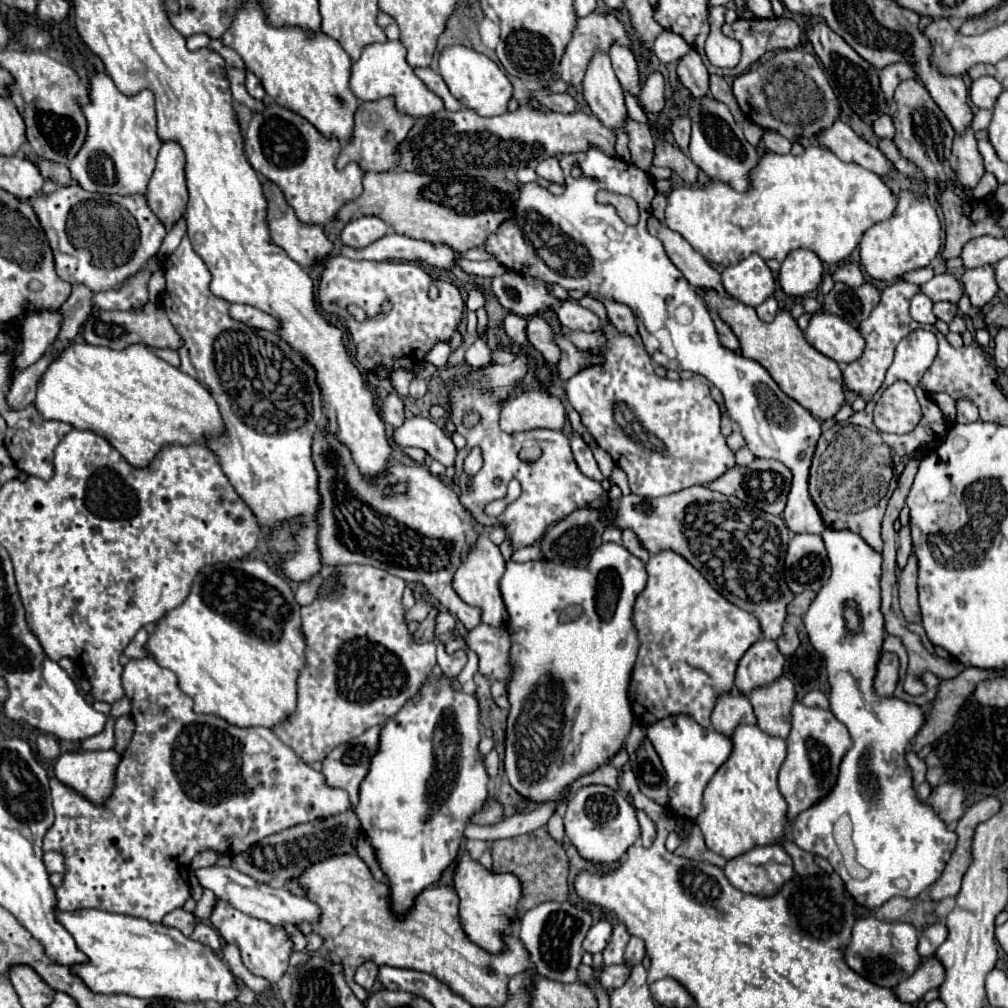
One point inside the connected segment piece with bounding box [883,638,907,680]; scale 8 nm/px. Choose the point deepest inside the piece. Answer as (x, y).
(895, 645)

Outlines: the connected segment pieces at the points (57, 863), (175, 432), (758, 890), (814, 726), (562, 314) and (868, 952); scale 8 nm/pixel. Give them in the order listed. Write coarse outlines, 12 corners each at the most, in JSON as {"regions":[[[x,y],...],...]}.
{"regions":[[[45,852],[47,872],[63,872],[63,858],[57,852]],[[71,344],[35,406],[135,468],[225,424],[149,348]],[[777,844],[729,860],[729,882],[745,894],[773,896],[795,876]],[[793,706],[779,792],[789,818],[835,784],[851,746],[829,712]],[[577,300],[557,310],[561,326],[595,332],[601,320]],[[855,922],[845,962],[895,988],[921,966],[915,926]]]}

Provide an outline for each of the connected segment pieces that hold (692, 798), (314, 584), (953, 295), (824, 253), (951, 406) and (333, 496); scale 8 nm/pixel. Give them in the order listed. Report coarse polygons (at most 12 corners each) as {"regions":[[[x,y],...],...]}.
{"regions":[[[685,714],[647,728],[667,774],[669,808],[703,812],[731,738]],[[323,578],[299,584],[295,600],[299,606],[311,604]],[[937,274],[921,292],[933,302],[957,304],[963,296],[953,274]],[[827,148],[765,154],[753,188],[675,188],[707,260],[851,256],[897,196]],[[933,394],[945,418],[955,422],[955,400],[949,394]],[[313,438],[325,566],[423,584],[467,630],[453,592],[479,526],[423,466],[391,460],[383,496],[349,450]]]}

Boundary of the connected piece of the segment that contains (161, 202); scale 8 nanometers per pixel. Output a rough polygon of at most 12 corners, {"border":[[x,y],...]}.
{"border":[[163,142],[149,208],[165,228],[185,218],[185,154]]}

